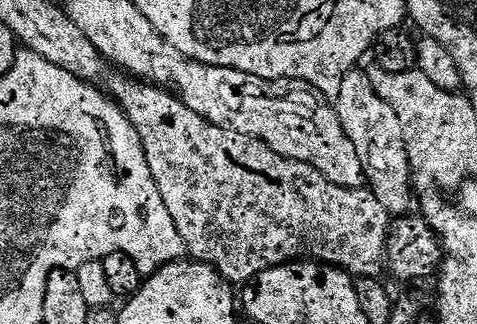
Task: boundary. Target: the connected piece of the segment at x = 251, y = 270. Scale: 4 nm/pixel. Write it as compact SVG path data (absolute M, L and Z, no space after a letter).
M125 74L117 75L121 76L115 77L110 82L108 91L124 109L129 121L132 122L139 134L141 144L145 150L147 164L151 166L151 176L155 178L155 186L159 186L159 194L163 194L163 204L167 206L167 214L171 214L171 222L175 222L175 230L179 230L179 238L183 238L186 253L192 259L201 264L211 265L225 280L234 286L244 286L250 280L262 276L267 270L277 268L280 264L300 261L302 258L308 258L310 261L322 264L332 264L334 268L340 268L341 271L348 272L354 278L363 276L380 277L382 275L381 271L386 271L389 237L391 235L391 214L385 209L383 202L379 202L379 198L368 187L344 188L339 186L327 179L322 172L312 168L307 162L299 162L281 156L261 140L251 138L247 134L239 134L235 130L224 128L218 124L212 124L210 120L205 120L199 114L195 114L195 110L187 107L172 91L161 86L154 86L149 82L142 82L137 78L130 78Z

